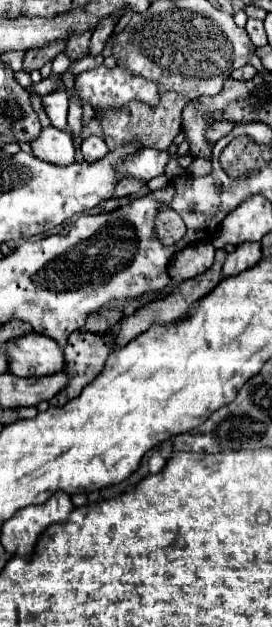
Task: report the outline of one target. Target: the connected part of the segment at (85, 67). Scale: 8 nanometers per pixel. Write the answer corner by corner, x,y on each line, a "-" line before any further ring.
102,54
92,57
85,56
80,60
74,61
69,66
69,72
76,77
78,74
91,70
99,65
102,65
104,62
104,57

